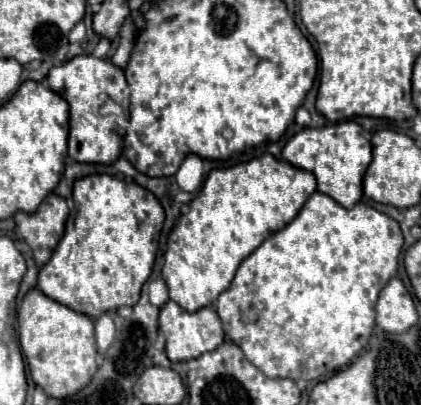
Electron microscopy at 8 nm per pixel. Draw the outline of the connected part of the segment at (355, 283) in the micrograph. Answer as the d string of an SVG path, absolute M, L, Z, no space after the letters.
M314 192L288 226L274 232L240 264L230 288L218 296L216 312L224 332L268 378L326 378L346 368L368 344L374 330L378 294L396 276L402 246L404 236L394 218L364 202L348 210L330 196Z

